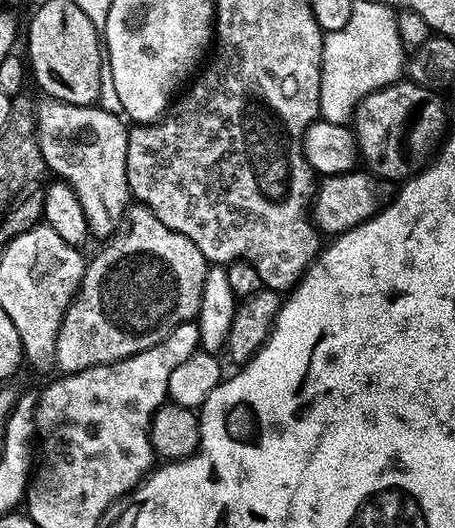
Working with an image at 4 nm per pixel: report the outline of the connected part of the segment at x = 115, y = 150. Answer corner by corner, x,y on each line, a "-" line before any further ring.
51,98
41,101
35,105
34,139
40,147
44,168
78,194
89,233
93,237
111,237
121,227
130,207
126,178
128,128
125,121
115,111
107,112
101,106
74,106

